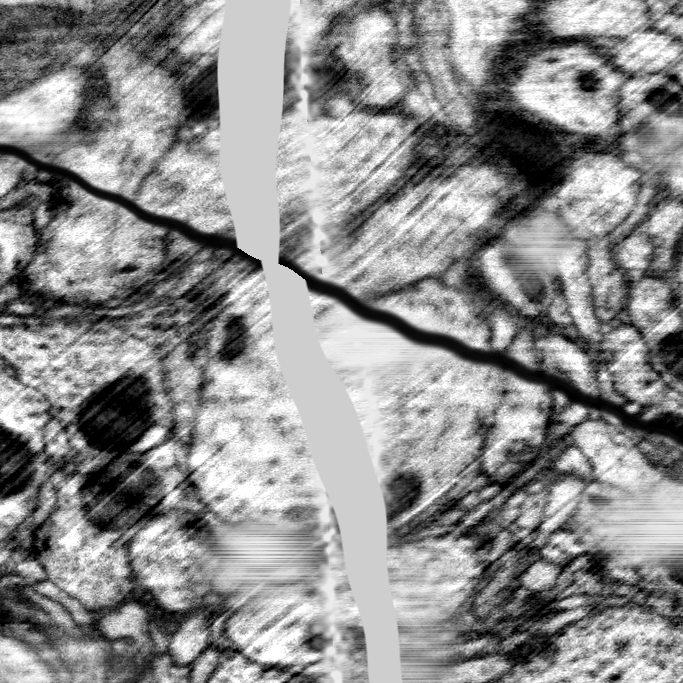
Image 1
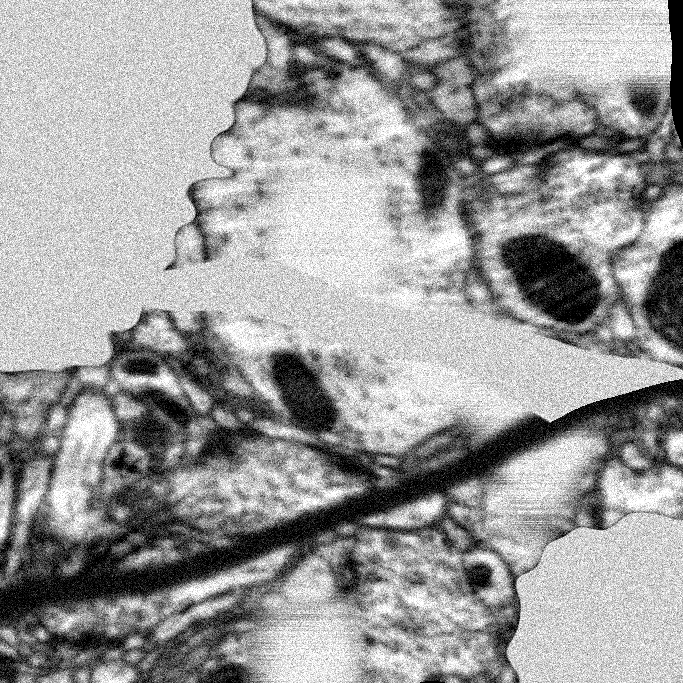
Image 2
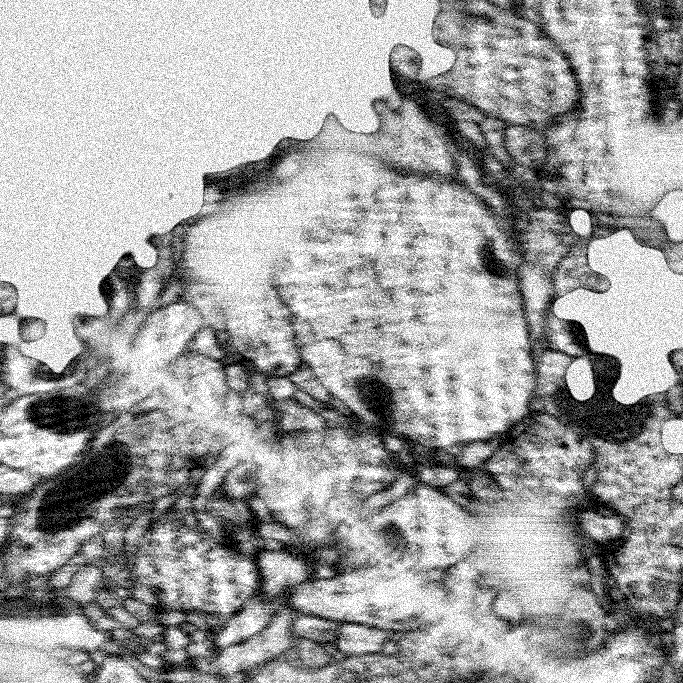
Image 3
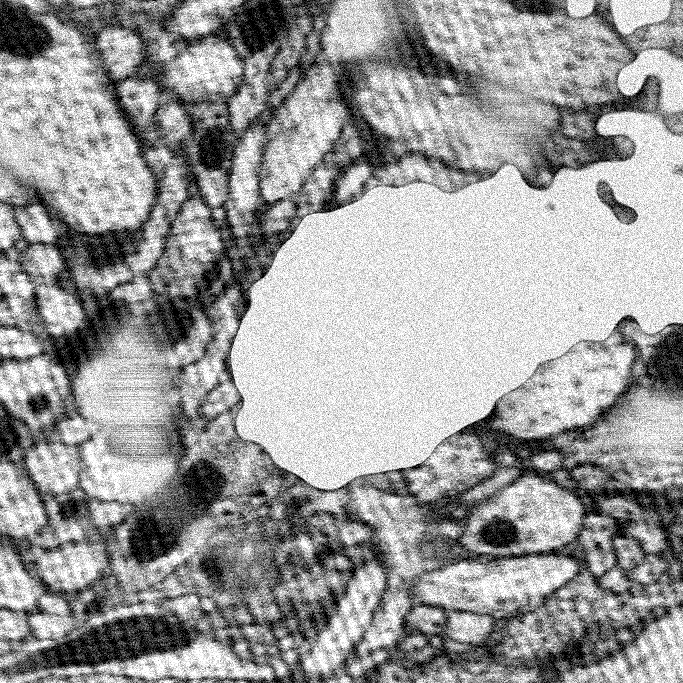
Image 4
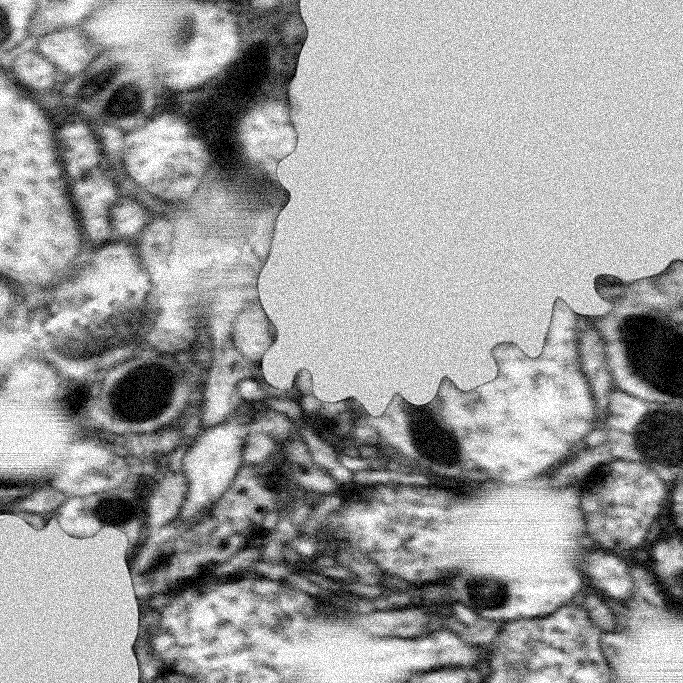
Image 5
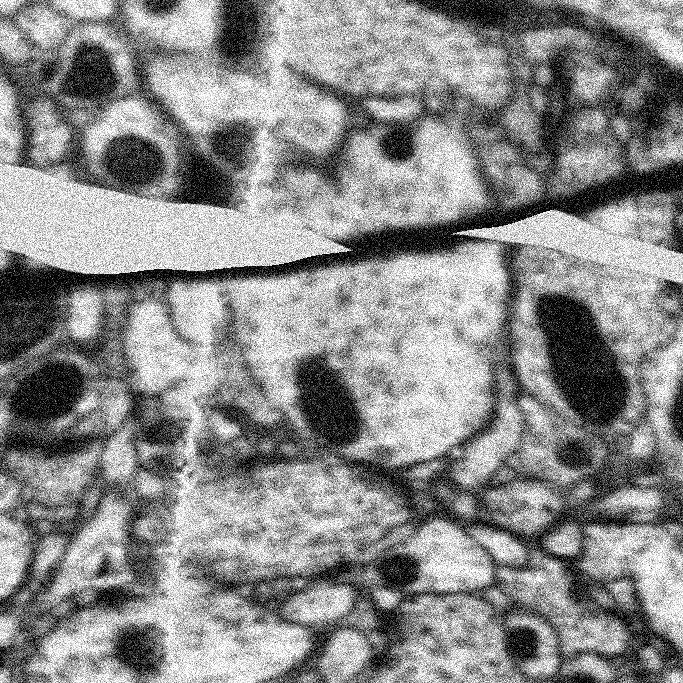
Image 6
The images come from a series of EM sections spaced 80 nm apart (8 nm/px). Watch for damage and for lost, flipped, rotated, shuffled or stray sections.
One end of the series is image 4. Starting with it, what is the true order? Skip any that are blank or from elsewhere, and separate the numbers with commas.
4, 3, 1, 5, 2, 6

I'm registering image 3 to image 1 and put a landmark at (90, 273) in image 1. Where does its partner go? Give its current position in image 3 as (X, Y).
(611, 177)

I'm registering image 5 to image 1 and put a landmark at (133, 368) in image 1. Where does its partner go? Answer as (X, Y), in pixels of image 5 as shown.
(636, 313)

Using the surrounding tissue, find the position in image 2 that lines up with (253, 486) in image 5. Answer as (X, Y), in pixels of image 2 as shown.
(131, 439)

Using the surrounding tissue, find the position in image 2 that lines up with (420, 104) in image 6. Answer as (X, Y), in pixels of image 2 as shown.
(353, 41)

